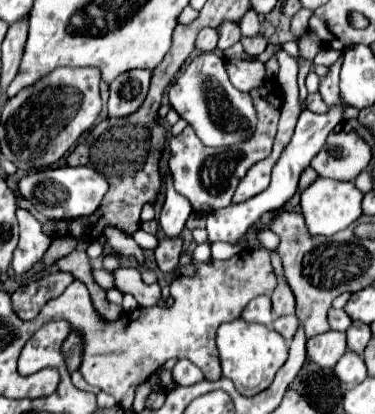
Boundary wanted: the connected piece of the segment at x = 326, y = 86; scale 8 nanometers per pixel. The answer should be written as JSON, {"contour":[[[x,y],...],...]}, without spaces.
{"contour":[[[342,58],[336,62],[336,64],[332,64],[328,70],[328,74],[324,76],[324,78],[320,78],[320,94],[322,94],[322,98],[324,98],[324,102],[328,104],[328,106],[334,106],[336,102],[338,102],[338,72],[340,72],[340,62],[342,62]]]}

